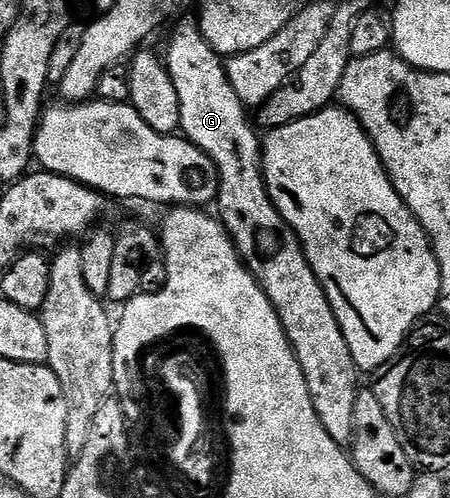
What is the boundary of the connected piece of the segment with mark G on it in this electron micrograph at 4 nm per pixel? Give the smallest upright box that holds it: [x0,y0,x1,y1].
[165,24,361,446]

